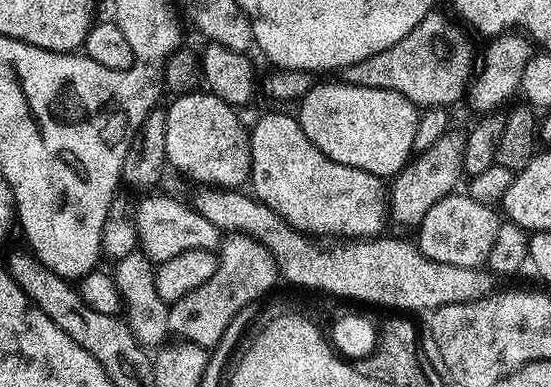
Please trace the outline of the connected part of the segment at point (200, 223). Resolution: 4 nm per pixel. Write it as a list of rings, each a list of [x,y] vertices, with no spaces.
[[[149,196],[136,207],[135,221],[137,239],[140,249],[153,261],[154,265],[167,262],[167,258],[175,258],[175,254],[183,254],[187,250],[214,251],[220,245],[223,236],[203,214],[199,214],[188,203],[176,200],[173,196]]]

